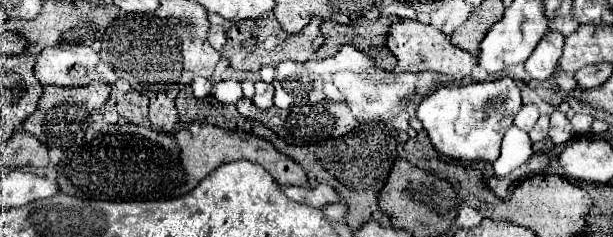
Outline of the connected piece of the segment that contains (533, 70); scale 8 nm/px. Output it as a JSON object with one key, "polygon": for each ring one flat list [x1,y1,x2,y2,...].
{"polygon":[[548,31,540,43,536,45,534,53,528,57,526,61,526,71,534,77,534,79,548,79,554,73,554,67,562,55,562,47,564,47,564,37,558,31]]}

